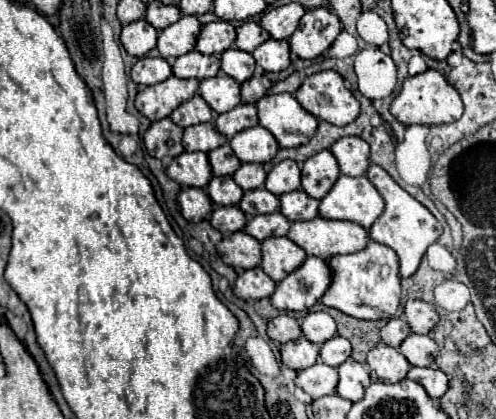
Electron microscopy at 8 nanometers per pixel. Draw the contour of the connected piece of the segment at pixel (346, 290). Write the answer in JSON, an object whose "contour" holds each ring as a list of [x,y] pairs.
{"contour":[[[370,240],[366,250],[348,256],[332,256],[328,258],[328,264],[334,278],[330,288],[322,296],[324,306],[336,308],[360,320],[390,320],[396,314],[400,306],[400,274],[398,256],[392,248]]]}

